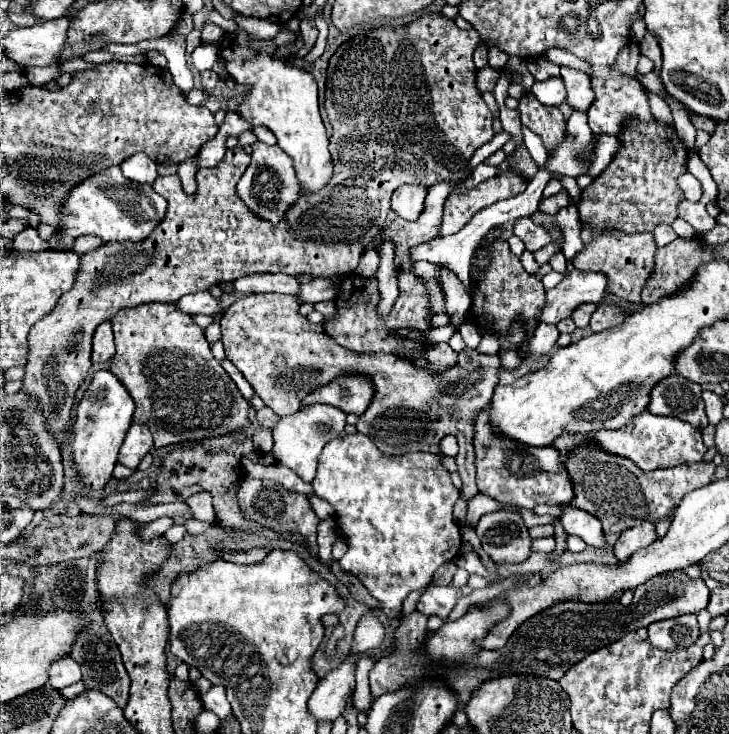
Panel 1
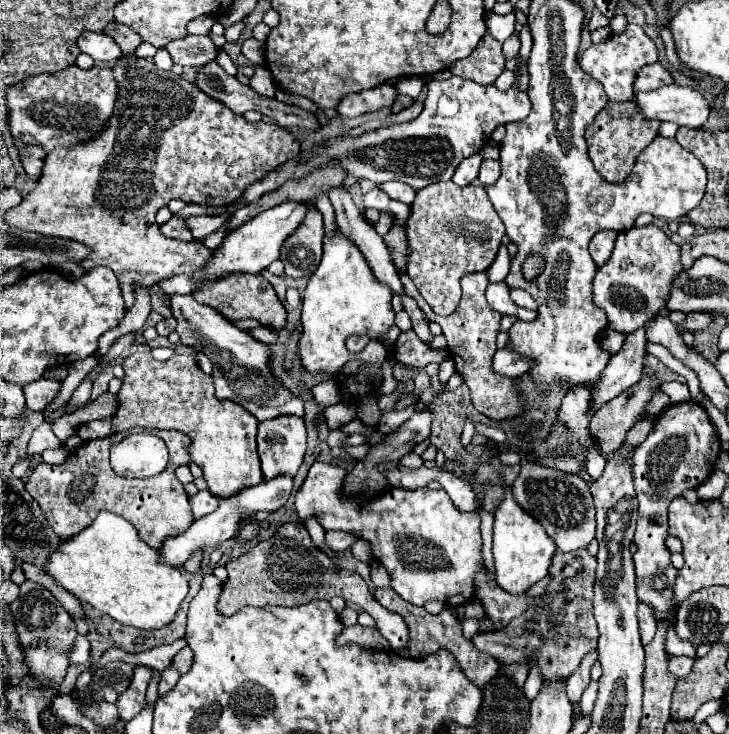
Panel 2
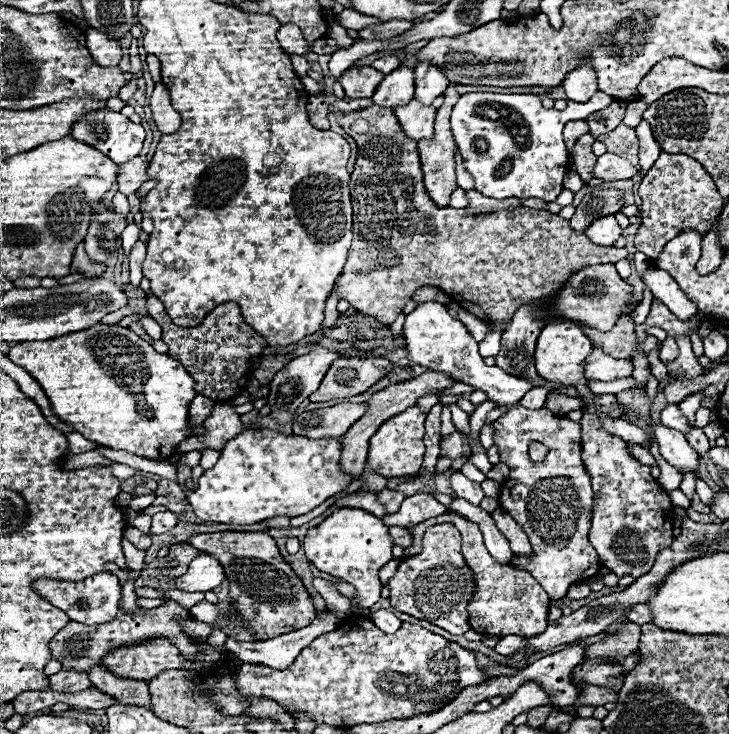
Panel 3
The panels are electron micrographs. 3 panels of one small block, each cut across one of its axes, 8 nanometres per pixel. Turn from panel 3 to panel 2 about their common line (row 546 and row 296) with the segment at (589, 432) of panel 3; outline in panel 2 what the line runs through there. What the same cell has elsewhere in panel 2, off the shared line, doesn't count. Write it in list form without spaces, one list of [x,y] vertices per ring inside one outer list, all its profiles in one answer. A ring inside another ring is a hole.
[[[654,224],[620,232],[608,262],[598,268],[594,278],[594,304],[608,316],[610,328],[618,332],[636,332],[666,304],[670,280],[682,270],[680,246],[674,244]]]

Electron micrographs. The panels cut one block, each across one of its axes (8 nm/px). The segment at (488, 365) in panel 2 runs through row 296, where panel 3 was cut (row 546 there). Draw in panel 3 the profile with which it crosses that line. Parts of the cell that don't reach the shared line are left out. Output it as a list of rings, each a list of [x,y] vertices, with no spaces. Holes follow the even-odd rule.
[[[442,514],[438,518],[430,518],[430,522],[422,522],[418,526],[408,528],[412,534],[413,544],[410,548],[404,549],[404,556],[412,556],[422,551],[422,541],[424,532],[430,526],[442,524],[442,522],[450,522],[460,530],[461,552],[464,556],[466,566],[470,566],[472,574],[474,574],[474,582],[476,582],[476,592],[468,604],[468,614],[470,614],[470,626],[472,630],[484,634],[484,636],[508,636],[508,634],[518,634],[524,638],[530,638],[534,634],[542,634],[542,630],[546,630],[548,626],[548,594],[542,590],[542,586],[526,572],[520,568],[514,568],[512,564],[500,564],[496,562],[482,540],[482,532],[478,530],[478,526],[458,514]]]

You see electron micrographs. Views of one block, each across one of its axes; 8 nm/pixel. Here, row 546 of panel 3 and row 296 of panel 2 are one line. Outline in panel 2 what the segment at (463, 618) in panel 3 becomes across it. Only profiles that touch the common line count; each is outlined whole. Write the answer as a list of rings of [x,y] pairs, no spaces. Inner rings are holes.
[[[452,180],[418,190],[404,228],[410,250],[406,274],[440,316],[448,316],[458,308],[462,295],[460,278],[472,272],[486,272],[504,236],[504,224],[494,212],[486,190],[478,186],[460,188]]]

